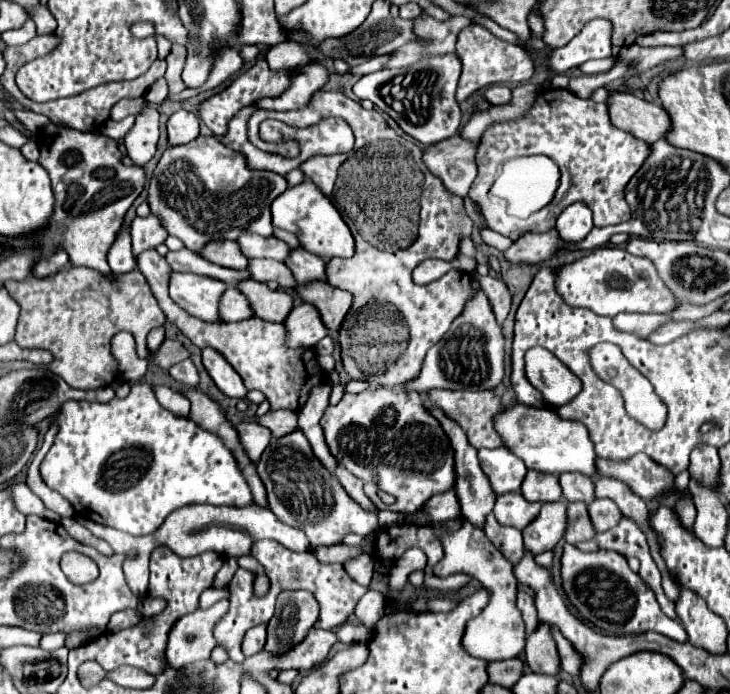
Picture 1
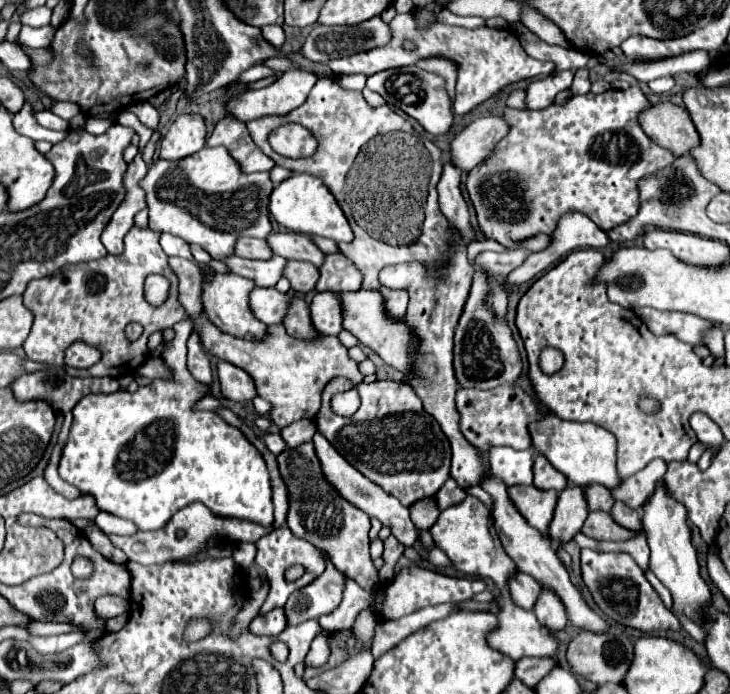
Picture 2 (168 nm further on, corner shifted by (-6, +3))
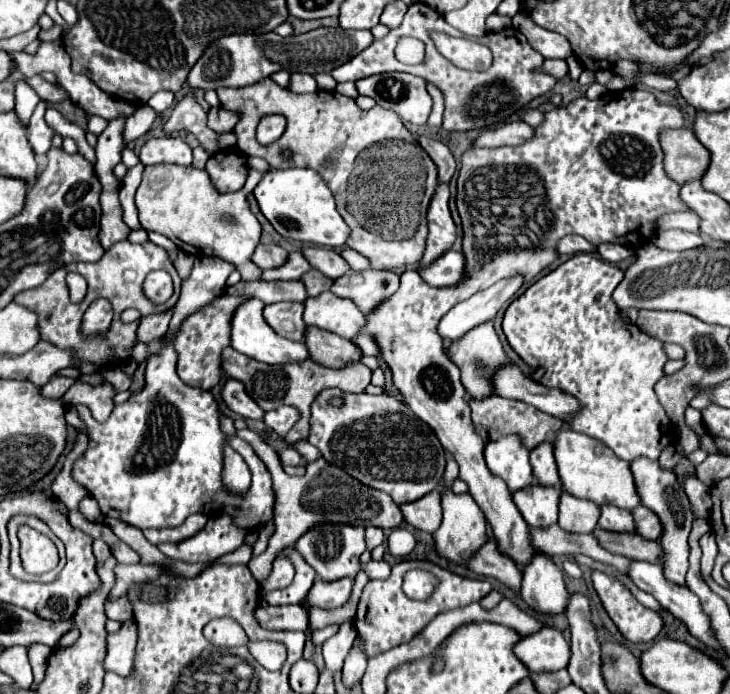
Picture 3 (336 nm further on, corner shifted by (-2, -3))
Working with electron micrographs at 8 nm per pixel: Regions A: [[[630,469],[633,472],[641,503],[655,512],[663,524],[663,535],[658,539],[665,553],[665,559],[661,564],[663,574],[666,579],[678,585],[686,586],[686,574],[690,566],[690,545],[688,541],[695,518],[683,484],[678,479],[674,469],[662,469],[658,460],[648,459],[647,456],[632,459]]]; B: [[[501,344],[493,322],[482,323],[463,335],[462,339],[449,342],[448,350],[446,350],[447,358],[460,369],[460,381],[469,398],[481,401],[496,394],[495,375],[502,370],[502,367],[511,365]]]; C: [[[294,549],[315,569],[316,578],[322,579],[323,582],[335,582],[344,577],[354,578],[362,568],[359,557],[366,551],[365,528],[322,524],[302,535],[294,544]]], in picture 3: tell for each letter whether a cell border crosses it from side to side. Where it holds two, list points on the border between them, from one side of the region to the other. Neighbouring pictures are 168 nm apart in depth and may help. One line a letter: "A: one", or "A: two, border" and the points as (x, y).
A: one
B: one
C: one

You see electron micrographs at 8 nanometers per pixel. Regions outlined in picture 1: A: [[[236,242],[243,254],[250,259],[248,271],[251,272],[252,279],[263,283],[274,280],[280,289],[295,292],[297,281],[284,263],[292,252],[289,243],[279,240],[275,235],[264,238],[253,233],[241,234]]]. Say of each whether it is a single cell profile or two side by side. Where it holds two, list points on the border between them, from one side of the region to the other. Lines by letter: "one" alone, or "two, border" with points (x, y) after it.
A: two, border (250, 259), (254, 257), (271, 258), (283, 263)

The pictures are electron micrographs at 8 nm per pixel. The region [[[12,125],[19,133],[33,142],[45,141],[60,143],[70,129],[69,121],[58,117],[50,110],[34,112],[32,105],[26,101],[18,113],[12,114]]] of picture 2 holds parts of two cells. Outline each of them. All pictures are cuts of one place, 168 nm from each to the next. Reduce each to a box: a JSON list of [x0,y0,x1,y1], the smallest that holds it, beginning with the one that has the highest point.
[[12,101,67,144],[34,110,70,131]]

